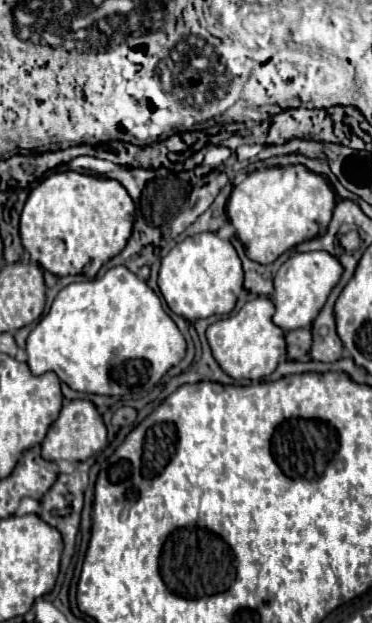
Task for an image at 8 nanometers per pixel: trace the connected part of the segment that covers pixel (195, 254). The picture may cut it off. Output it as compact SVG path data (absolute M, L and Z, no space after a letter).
M210 231L186 237L174 245L162 259L158 275L158 287L168 307L188 321L230 313L236 307L238 295L242 291L242 281L244 269L234 245Z

